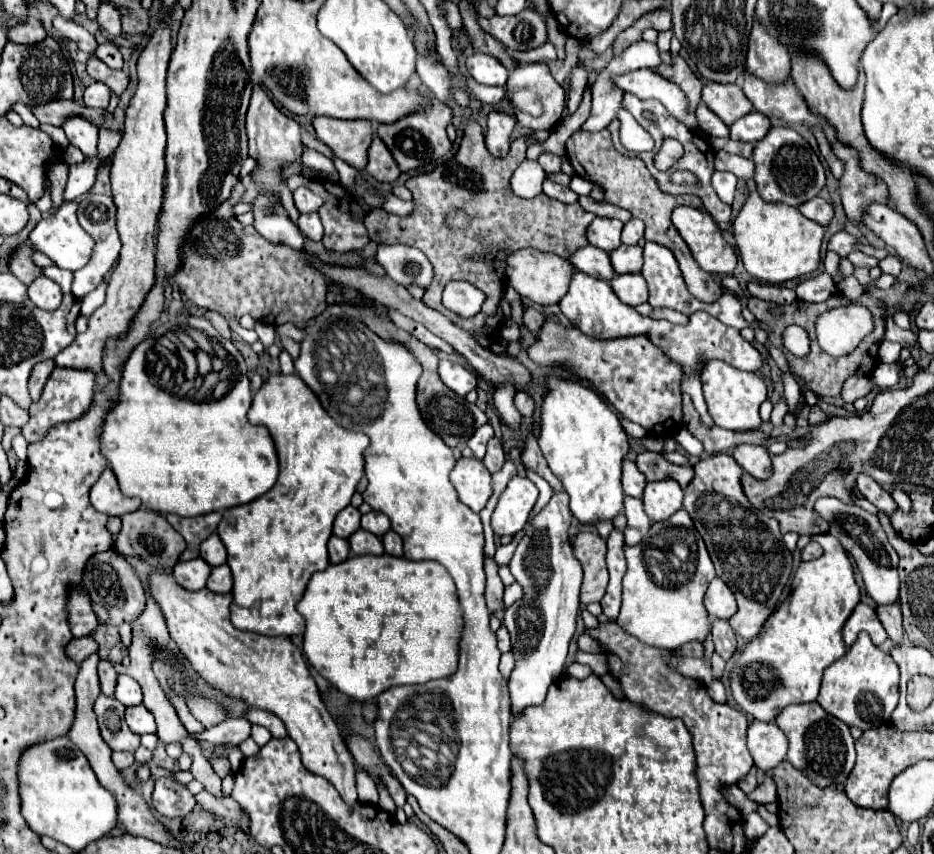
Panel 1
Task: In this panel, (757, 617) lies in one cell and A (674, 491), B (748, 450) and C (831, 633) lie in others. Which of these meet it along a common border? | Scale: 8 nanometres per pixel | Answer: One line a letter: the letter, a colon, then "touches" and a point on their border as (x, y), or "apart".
A: touches (683, 498)
B: touches (736, 461)
C: touches (763, 624)

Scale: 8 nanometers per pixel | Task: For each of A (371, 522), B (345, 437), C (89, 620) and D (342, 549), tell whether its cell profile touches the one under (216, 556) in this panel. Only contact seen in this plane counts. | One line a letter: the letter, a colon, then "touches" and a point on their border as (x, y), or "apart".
A: apart
B: touches (223, 545)
C: apart
D: apart

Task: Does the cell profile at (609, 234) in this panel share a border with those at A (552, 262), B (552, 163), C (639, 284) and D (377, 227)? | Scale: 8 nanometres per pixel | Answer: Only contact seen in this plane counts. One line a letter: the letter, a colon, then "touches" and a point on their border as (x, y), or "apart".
A: apart
B: apart
C: apart
D: touches (586, 229)

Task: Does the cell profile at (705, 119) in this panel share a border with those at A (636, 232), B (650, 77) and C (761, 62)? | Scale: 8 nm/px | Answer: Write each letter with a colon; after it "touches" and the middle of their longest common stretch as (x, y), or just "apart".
A: apart
B: touches (697, 119)
C: apart

